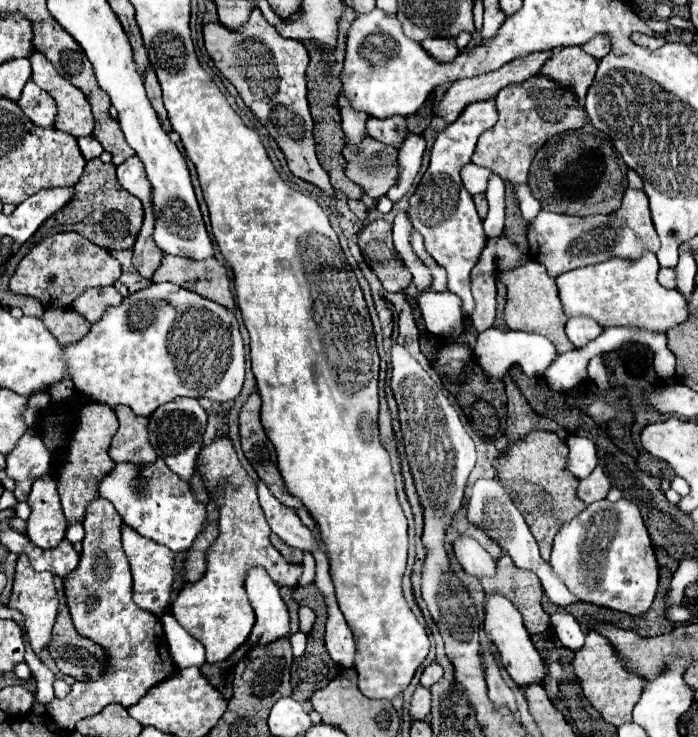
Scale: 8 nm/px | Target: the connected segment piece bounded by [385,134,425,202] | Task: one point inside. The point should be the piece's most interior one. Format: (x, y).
(411, 150)

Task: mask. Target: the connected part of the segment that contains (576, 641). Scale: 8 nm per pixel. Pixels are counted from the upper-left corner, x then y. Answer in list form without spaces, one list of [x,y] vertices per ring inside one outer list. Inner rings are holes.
[[[555,612],[551,614],[551,626],[555,630],[555,636],[559,638],[559,642],[577,652],[583,644],[583,638],[585,638],[585,632],[579,628],[577,620],[571,616],[571,614],[563,614],[563,612]]]

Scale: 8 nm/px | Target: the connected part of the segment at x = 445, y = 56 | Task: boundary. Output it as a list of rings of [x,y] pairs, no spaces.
[[[427,38],[421,42],[421,46],[437,62],[449,62],[449,60],[457,58],[457,54],[459,54],[455,48],[455,40],[449,40],[449,38]]]

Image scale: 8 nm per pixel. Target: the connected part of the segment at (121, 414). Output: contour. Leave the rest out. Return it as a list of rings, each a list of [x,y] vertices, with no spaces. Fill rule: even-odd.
[[[117,406],[115,414],[119,418],[119,430],[109,448],[113,462],[137,462],[139,466],[153,462],[157,456],[147,440],[147,418],[133,414],[125,406]]]

